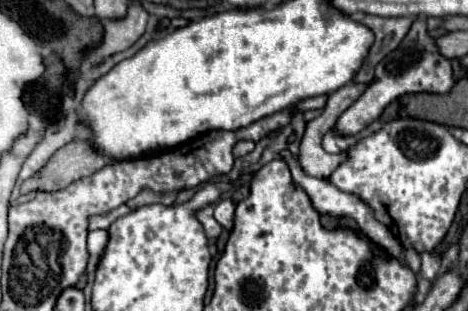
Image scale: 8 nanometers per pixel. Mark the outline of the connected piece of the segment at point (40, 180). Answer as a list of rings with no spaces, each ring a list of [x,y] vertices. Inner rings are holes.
[[[74,140],[68,146],[62,146],[40,170],[40,174],[34,174],[32,178],[24,180],[20,186],[22,194],[28,192],[54,192],[62,190],[68,184],[72,184],[78,178],[84,178],[88,174],[94,174],[102,166],[110,164],[112,160],[94,152],[90,140]]]

